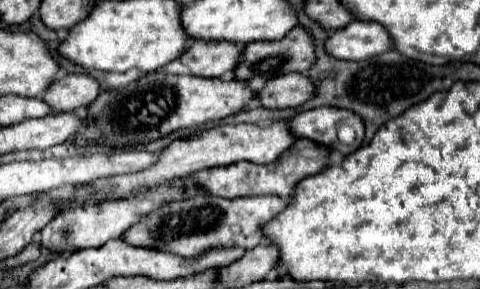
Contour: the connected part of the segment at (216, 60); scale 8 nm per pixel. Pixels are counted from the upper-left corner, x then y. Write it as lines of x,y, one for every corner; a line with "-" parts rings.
199,38
181,54
181,62
191,70
193,76
219,78
225,72
233,72
241,62
241,56
243,44

